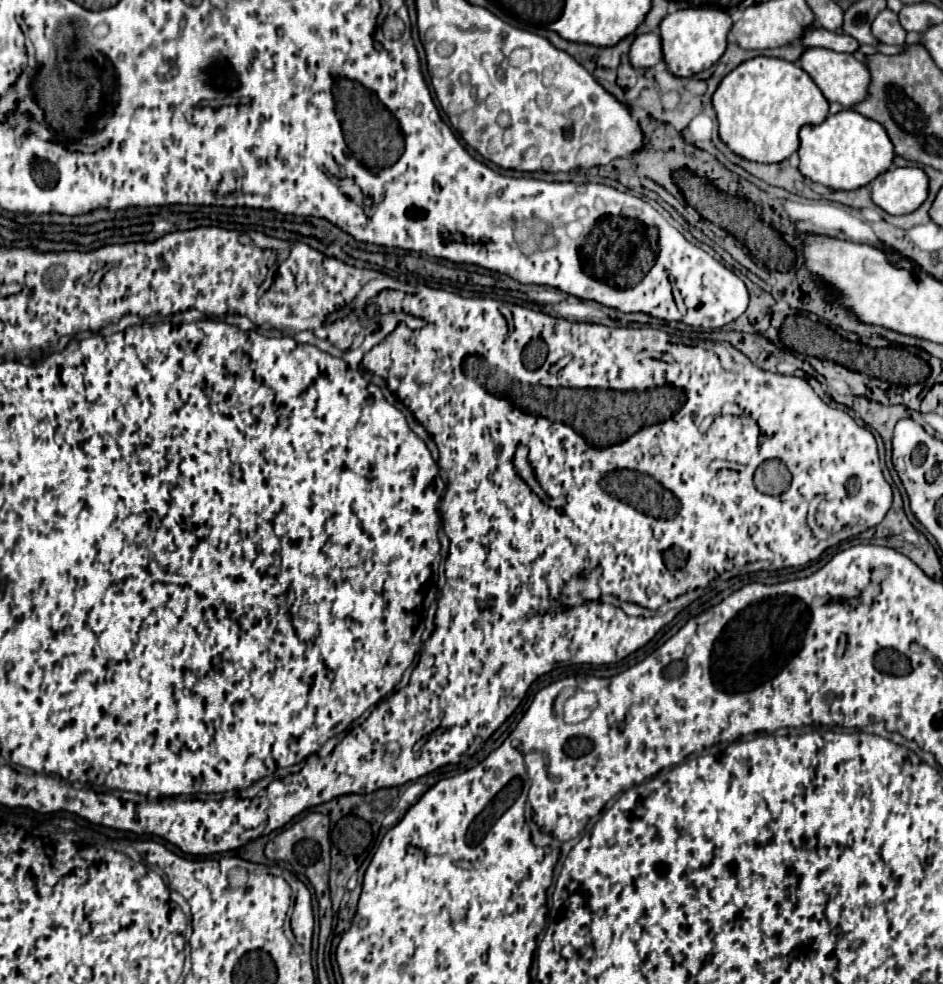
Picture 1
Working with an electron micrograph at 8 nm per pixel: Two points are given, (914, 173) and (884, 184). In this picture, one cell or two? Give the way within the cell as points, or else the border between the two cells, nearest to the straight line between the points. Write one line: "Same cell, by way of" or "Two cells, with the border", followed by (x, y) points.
Same cell, by way of (899, 177)

